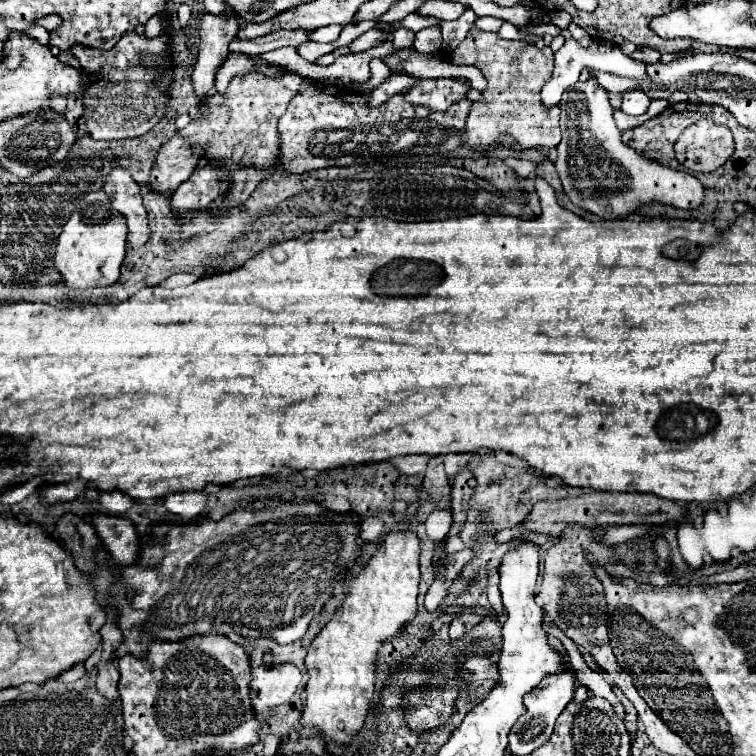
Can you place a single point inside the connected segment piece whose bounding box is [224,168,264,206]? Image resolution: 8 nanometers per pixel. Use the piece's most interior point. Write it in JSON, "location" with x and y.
{"location":[245,181]}

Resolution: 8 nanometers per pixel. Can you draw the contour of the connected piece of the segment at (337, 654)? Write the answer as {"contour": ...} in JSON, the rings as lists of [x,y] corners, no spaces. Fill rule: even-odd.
{"contour":[[[388,532],[384,536],[382,548],[364,566],[364,572],[352,580],[350,592],[348,592],[344,604],[336,610],[334,618],[320,630],[320,634],[312,640],[312,644],[308,648],[306,668],[308,668],[310,680],[304,690],[306,706],[304,706],[304,712],[300,718],[302,728],[314,728],[324,738],[334,740],[340,746],[348,746],[362,734],[362,730],[366,726],[366,718],[368,718],[368,714],[372,710],[372,702],[374,702],[378,650],[382,648],[382,642],[396,636],[416,616],[418,582],[420,582],[418,556],[420,556],[420,542],[416,538],[416,532]]]}

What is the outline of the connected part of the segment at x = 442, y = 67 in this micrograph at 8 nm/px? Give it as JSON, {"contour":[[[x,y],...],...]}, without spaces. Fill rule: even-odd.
{"contour":[[[402,50],[394,56],[384,58],[392,72],[406,72],[418,78],[466,78],[472,88],[484,90],[486,78],[472,66],[456,66],[448,60],[442,60],[442,54],[420,54],[414,50]]]}

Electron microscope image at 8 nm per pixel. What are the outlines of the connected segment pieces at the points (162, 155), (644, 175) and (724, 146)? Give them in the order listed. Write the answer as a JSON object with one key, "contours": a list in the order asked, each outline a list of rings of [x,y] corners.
{"contours":[[[[170,138],[166,144],[162,144],[162,148],[158,148],[148,188],[170,198],[176,192],[176,188],[190,178],[198,164],[198,158],[198,152],[194,154],[184,138]]],[[[594,76],[586,82],[576,82],[560,100],[562,142],[558,144],[556,172],[568,198],[600,218],[624,218],[636,212],[638,206],[662,202],[676,208],[698,208],[704,198],[704,186],[688,172],[664,168],[654,160],[646,160],[620,140],[620,130],[614,124],[608,92]]],[[[710,120],[688,126],[676,140],[676,160],[690,172],[714,172],[732,152],[732,132]]]]}

